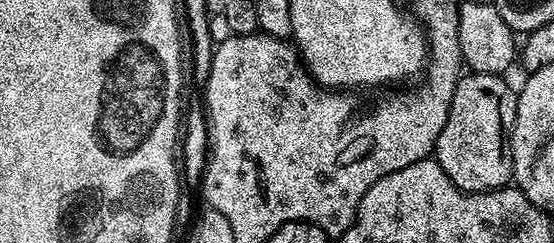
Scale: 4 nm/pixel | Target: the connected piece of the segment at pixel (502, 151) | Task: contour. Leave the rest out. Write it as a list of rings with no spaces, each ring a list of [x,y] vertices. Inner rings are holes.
[[[469,72],[462,75],[455,86],[447,122],[443,122],[443,130],[437,139],[435,159],[439,166],[443,166],[453,185],[464,192],[494,192],[496,188],[506,187],[513,180],[513,151],[509,139],[513,136],[517,113],[517,92],[505,79],[501,74]]]

